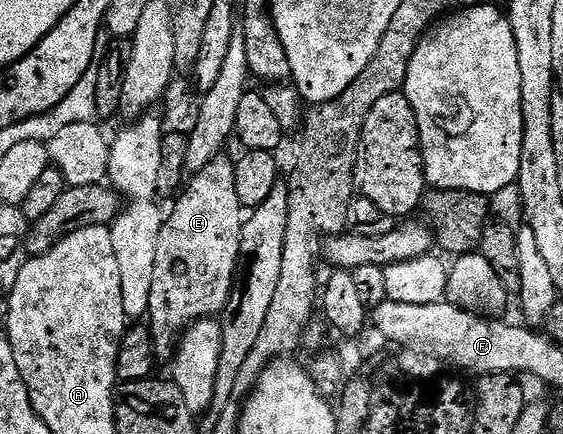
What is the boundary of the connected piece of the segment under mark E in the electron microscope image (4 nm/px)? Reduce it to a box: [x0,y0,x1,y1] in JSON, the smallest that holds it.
[147,153,245,361]

